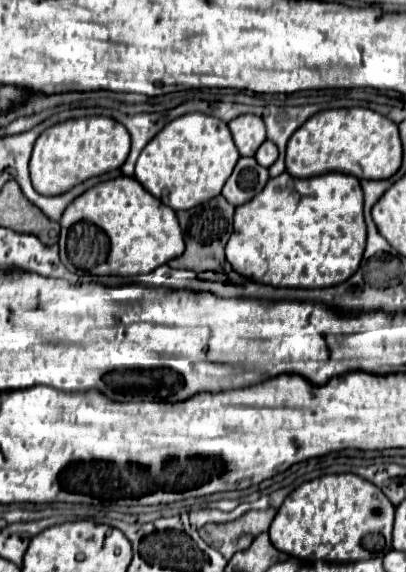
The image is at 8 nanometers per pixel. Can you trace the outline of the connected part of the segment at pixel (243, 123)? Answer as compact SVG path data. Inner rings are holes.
M240 115L228 123L240 157L254 157L258 147L266 141L264 121L256 115Z

